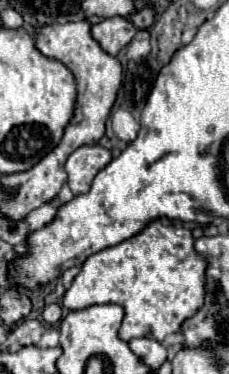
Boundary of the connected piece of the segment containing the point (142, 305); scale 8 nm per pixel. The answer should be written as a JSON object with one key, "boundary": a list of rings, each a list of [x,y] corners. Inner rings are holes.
{"boundary":[[[153,220],[137,236],[89,256],[65,292],[63,306],[81,310],[93,304],[121,304],[125,308],[123,326],[119,330],[121,340],[129,342],[149,336],[163,342],[165,336],[179,332],[181,324],[203,306],[205,270],[207,258],[195,252],[191,230]]]}

